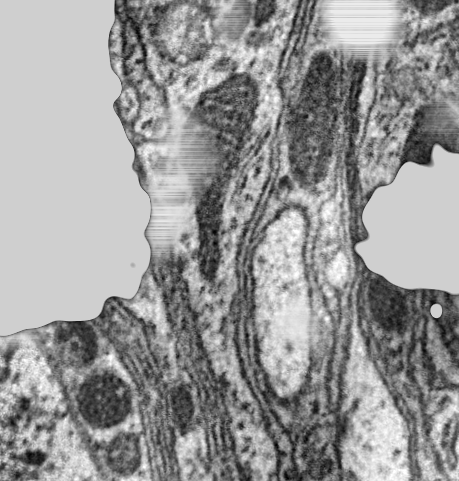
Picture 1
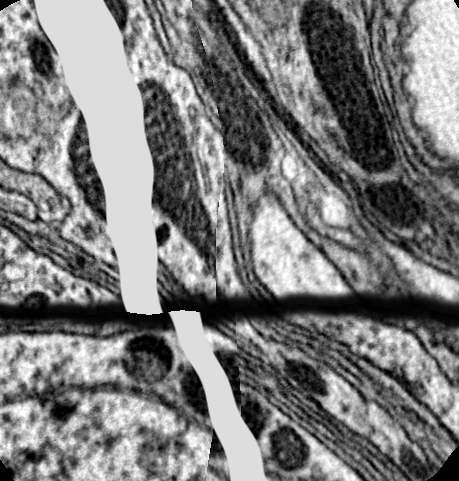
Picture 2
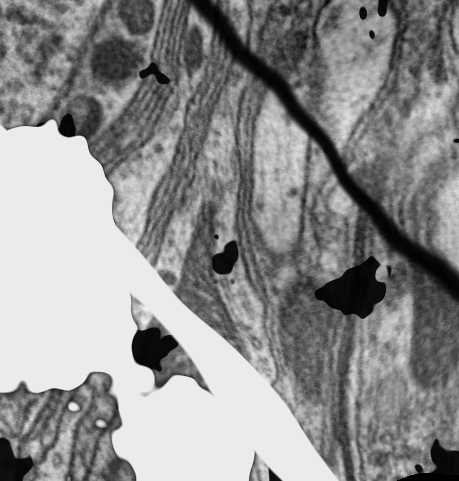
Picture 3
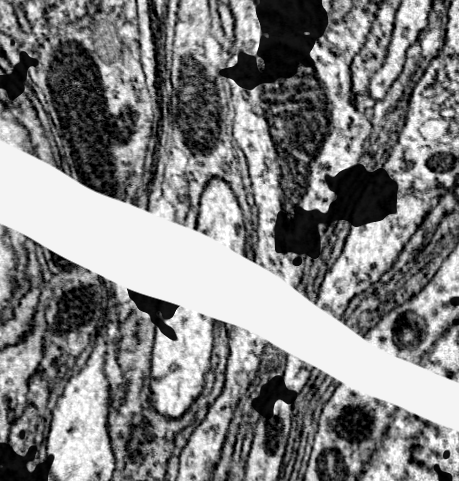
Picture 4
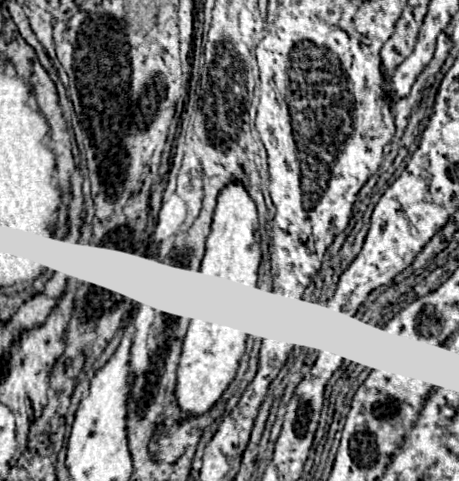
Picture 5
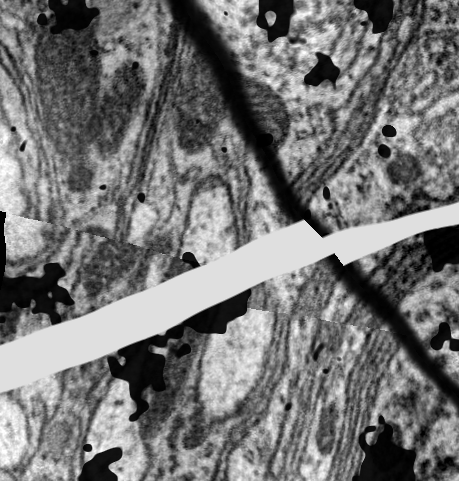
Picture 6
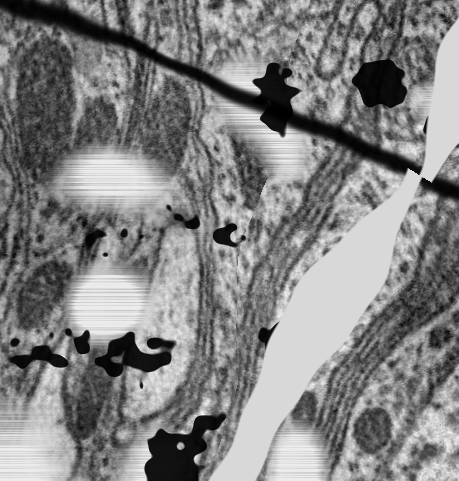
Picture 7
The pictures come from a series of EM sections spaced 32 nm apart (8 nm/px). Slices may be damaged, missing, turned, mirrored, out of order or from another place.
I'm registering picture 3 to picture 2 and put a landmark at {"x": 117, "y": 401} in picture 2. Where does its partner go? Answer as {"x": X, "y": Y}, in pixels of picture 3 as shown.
{"x": 38, "y": 110}

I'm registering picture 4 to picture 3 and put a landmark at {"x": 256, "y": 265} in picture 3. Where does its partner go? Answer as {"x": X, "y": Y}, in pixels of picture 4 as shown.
{"x": 239, "y": 170}

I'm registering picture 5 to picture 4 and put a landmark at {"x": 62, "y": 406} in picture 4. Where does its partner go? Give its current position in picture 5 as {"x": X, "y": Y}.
{"x": 84, "y": 405}

